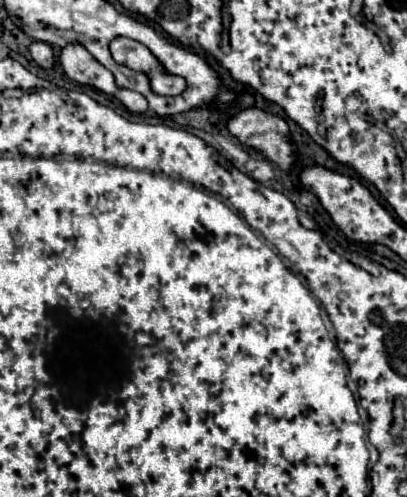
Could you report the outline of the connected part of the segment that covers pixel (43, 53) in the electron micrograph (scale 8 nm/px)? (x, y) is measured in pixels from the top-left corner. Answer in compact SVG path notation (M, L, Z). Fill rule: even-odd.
M35 41L35 43L31 43L29 51L31 51L33 61L35 61L39 67L43 67L43 69L53 69L53 65L55 65L57 59L55 59L55 51L53 51L51 45L41 43L41 41Z

